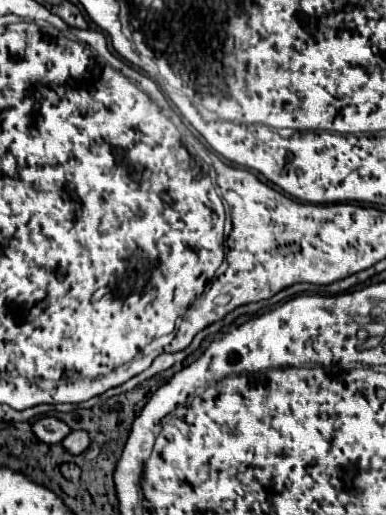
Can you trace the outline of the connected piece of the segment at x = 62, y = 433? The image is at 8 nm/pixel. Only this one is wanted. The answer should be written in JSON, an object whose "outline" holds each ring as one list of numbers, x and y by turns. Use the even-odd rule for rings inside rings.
{"outline":[[42,417,32,423,32,431,40,441,54,445,54,443,60,443,70,433,70,427,56,417]]}

